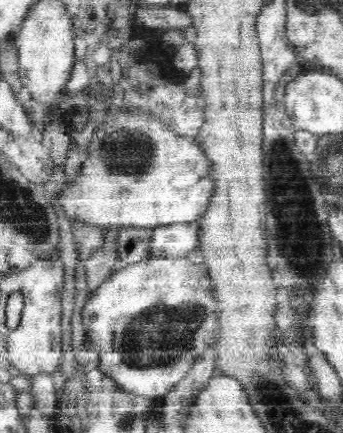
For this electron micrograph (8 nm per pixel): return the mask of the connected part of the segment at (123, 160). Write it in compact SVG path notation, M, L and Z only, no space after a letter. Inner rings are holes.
M118 113L106 117L89 142L89 159L84 172L73 185L66 185L59 198L71 222L79 218L101 226L149 226L155 228L172 223L200 220L211 205L216 190L213 160L192 138L180 137L168 127L148 117Z

